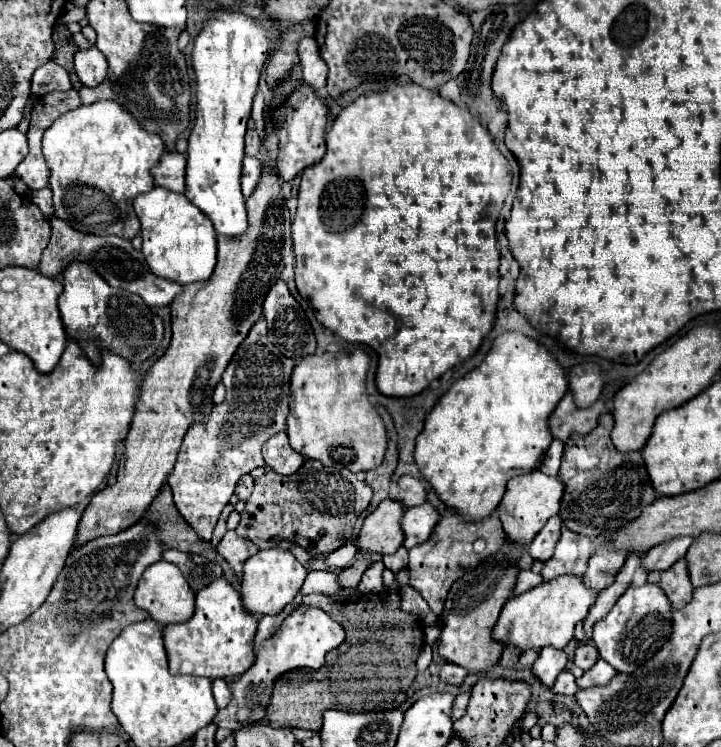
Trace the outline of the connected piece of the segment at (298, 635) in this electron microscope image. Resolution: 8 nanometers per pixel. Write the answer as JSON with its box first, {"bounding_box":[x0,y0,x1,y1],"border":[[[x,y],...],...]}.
{"bounding_box":[231,604,345,728],"border":[[[301,604],[293,614],[289,614],[283,624],[273,632],[271,638],[267,638],[261,644],[261,650],[257,652],[255,664],[243,672],[231,682],[231,692],[237,700],[237,722],[241,722],[245,728],[265,724],[267,706],[271,700],[271,688],[275,680],[291,670],[299,668],[311,668],[317,670],[325,662],[325,654],[333,648],[337,648],[345,640],[345,632],[341,624],[337,624],[333,618],[329,618],[327,612],[319,608],[309,608]]]}

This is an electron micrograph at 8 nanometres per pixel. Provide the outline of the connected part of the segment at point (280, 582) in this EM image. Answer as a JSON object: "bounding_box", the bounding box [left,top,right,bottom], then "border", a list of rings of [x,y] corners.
{"bounding_box":[241,548,307,616],"border":[[[283,548],[259,550],[255,556],[251,556],[245,562],[245,568],[243,568],[241,598],[243,598],[245,610],[249,614],[261,614],[261,616],[279,614],[297,596],[305,576],[307,576],[305,566],[297,562],[289,550],[283,550]]]}

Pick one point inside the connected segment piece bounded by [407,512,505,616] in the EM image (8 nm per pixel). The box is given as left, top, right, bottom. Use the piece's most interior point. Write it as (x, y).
(434, 567)

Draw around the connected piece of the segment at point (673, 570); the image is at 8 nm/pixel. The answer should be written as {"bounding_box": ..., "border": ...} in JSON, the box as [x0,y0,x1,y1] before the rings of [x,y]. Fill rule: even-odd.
{"bounding_box":[647,558,693,610],"border":[[[685,558],[677,560],[677,564],[673,564],[665,572],[649,572],[647,580],[661,586],[661,590],[667,594],[673,610],[683,608],[691,600],[693,586],[691,586],[691,580],[689,580],[689,574],[687,574]]]}

